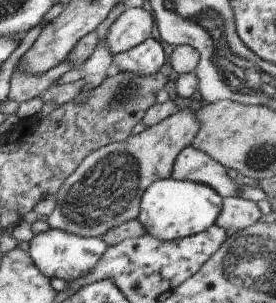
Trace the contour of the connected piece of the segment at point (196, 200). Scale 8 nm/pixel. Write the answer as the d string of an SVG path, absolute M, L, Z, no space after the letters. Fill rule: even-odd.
M173 177L158 180L147 189L142 200L140 221L146 226L149 235L162 241L178 241L209 230L218 221L223 207L224 197L215 187Z

